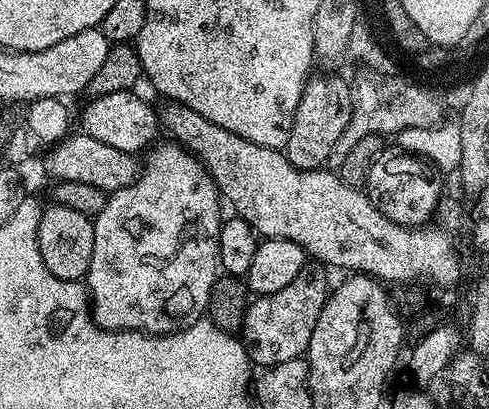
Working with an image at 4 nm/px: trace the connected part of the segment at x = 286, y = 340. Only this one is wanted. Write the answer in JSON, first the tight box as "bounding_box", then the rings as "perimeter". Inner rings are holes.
{"bounding_box":[239,264,331,367],"perimeter":[[[306,264],[302,273],[291,279],[291,283],[283,287],[283,291],[275,291],[271,295],[257,295],[248,302],[239,336],[245,343],[250,361],[261,367],[268,367],[308,354],[311,331],[315,331],[319,311],[323,311],[331,292],[329,277],[324,272],[328,273],[320,264]]]}

